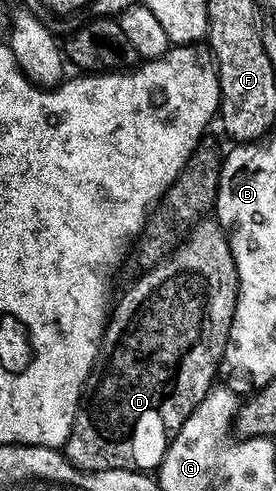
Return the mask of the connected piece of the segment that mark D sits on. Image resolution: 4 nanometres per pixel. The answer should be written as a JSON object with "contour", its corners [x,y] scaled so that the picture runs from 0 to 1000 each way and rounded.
{"contour":[[[739,446],[630,501],[616,519],[558,534],[522,564],[504,564],[475,580],[475,591],[446,607],[413,615],[395,637],[388,670],[373,678],[373,701],[359,705],[359,729],[344,747],[315,766],[315,780],[301,786],[301,807],[286,813],[286,835],[272,839],[272,859],[236,908],[236,929],[283,955],[312,955],[362,963],[384,955],[467,955],[478,959],[562,959],[591,941],[591,929],[641,878],[685,853],[685,845],[743,813],[743,804],[783,782],[779,758],[808,743],[808,717],[830,690],[830,666],[844,658],[851,640],[851,611],[866,599],[866,562],[859,544],[844,536],[844,511],[822,493],[822,479],[804,458],[779,446]]]}

